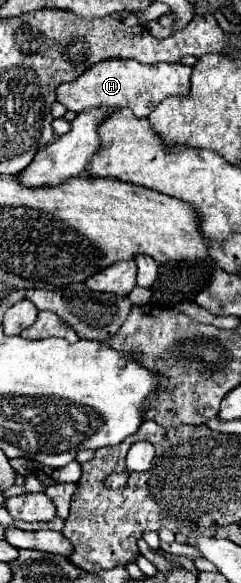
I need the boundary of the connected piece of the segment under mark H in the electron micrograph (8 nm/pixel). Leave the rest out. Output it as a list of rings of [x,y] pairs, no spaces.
[[[114,58],[108,62],[98,62],[96,66],[92,66],[92,70],[86,70],[74,82],[58,86],[58,102],[74,112],[88,112],[92,108],[130,108],[134,116],[144,118],[164,98],[188,96],[190,74],[192,66],[184,64],[140,64],[138,60]]]

